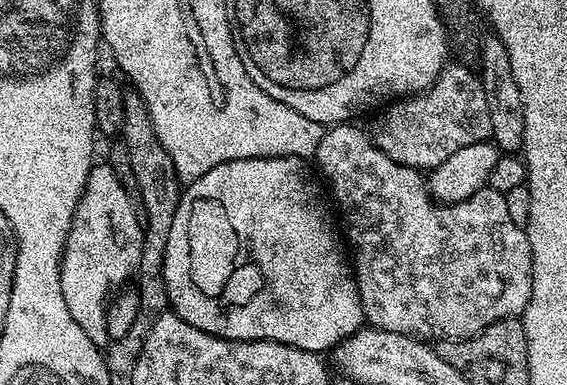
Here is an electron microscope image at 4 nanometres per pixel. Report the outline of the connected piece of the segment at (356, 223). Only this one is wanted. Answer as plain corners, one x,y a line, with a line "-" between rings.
352,122
331,125
325,131
322,142
318,146
314,163
324,171
325,178
332,183
332,192
336,195
341,210
344,211
345,222
348,223
346,240
350,245
351,255
354,257
356,288
360,292
365,321
373,328
381,328
387,332
397,332
403,336
414,336
425,342
432,342
437,338
440,340
466,340
469,336
476,336
483,328
490,327
494,322
519,317
530,302
530,294
534,287
532,283
532,251
527,231
521,225
516,224
514,218
510,218
510,213
506,211
504,193
487,187
478,190
478,194
457,204
439,203
432,199
432,193
428,190
428,181
421,169
402,166
398,162
394,162
394,158
382,154
382,150
372,141
371,135
365,129
363,132
362,129
355,128
354,125
355,123

